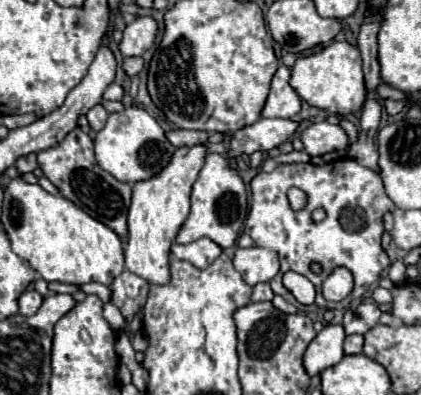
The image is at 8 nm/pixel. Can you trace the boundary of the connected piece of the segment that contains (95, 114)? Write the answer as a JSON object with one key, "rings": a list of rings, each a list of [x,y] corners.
{"rings":[[[94,105],[94,107],[88,111],[86,117],[88,117],[88,123],[90,123],[92,131],[100,131],[100,129],[104,127],[106,119],[108,119],[108,113],[106,113],[106,109],[104,109],[102,105]]]}

